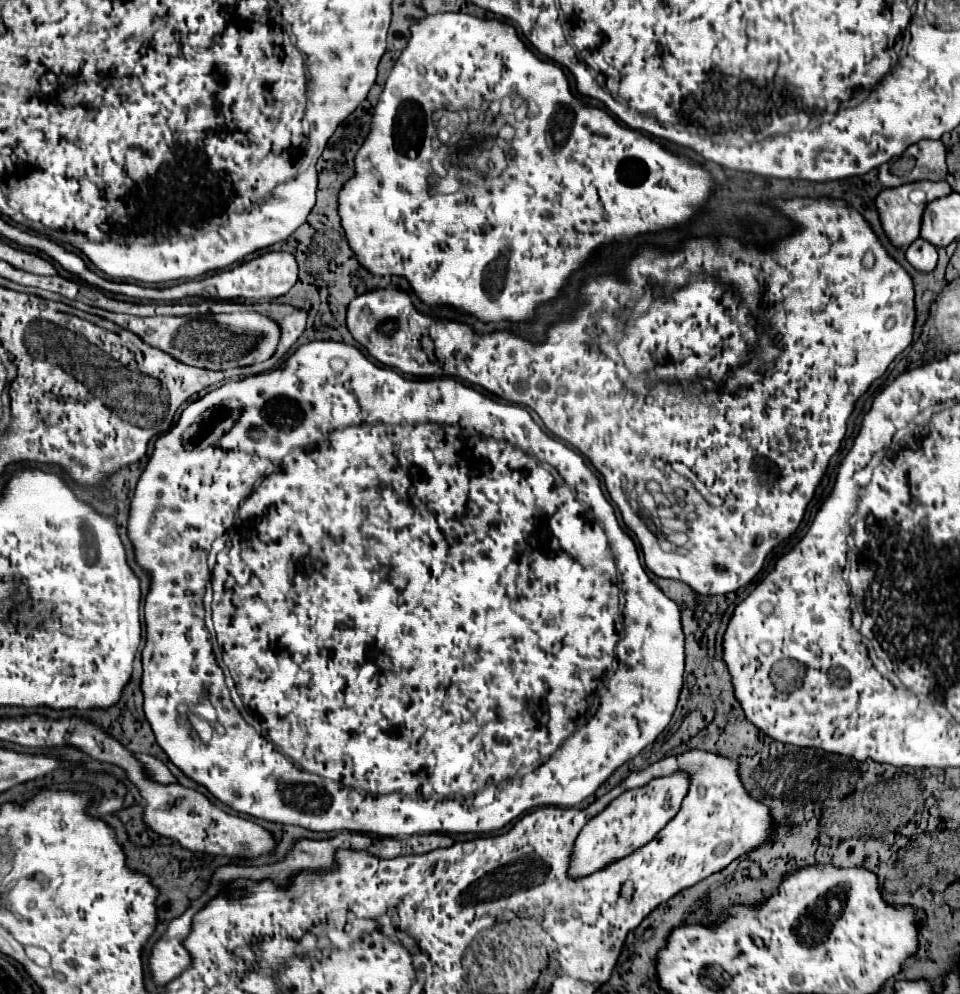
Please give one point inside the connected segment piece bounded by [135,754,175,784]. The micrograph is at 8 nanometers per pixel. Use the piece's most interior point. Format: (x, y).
(158, 770)

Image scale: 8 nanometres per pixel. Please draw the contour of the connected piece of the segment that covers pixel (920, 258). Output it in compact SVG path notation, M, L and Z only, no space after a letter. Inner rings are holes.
M921 238L907 248L905 256L907 256L907 262L921 272L931 272L937 264L937 248L933 248L927 240L921 240Z

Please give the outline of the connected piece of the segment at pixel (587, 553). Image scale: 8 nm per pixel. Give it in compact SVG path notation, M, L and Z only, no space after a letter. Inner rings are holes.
M309 342L287 356L279 368L231 380L229 384L191 402L183 410L179 422L155 442L155 450L131 500L127 536L133 544L137 564L149 574L149 592L145 598L147 640L141 654L141 692L145 696L145 718L153 728L157 744L185 776L205 786L217 800L235 812L261 820L301 826L315 832L349 830L401 839L425 832L489 834L501 830L511 820L533 808L571 808L593 796L619 766L633 760L645 746L655 742L655 738L667 728L683 686L685 654L679 608L643 570L635 542L621 530L611 504L601 492L600 479L583 462L583 458L565 443L547 436L521 406L491 400L451 376L430 379L401 376L391 368L373 364L355 346L345 342ZM237 404L241 404L243 412L235 426L225 432L225 418L221 412L223 408L237 408ZM251 494L255 494L253 516L249 516L245 524L237 524L241 518L237 516L237 508ZM229 526L237 526L241 532L237 532L237 536L229 536L225 544L225 536L217 536L221 536ZM207 562L213 569L211 582L208 583ZM219 665L227 676L226 669L229 669L237 694L251 714L257 716L267 736L261 736L261 732L243 720L229 696ZM203 690L207 690L217 710L217 726L223 728L215 730L207 744L196 737L187 716L180 714L181 711L190 711L182 704L195 702Z

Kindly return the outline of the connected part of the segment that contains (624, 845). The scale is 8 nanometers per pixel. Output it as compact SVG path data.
M673 774L673 776L651 780L647 786L623 792L619 798L615 798L599 816L589 820L589 824L581 830L573 850L571 876L591 874L603 868L605 864L619 860L631 854L633 850L645 846L649 840L653 840L655 834L679 812L687 788L689 788L689 776Z

